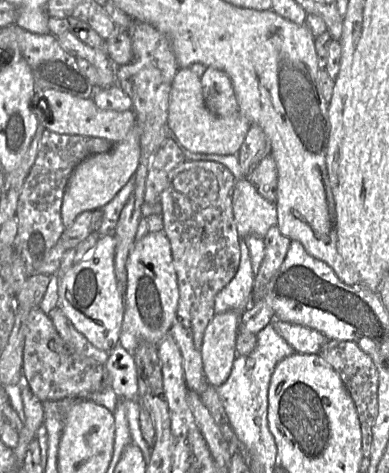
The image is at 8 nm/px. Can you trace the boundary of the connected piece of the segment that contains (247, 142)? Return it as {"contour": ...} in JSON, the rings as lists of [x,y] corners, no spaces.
{"contour":[[[251,124],[238,153],[244,177],[248,176],[270,154],[270,151],[270,140],[262,128],[256,124]]]}

